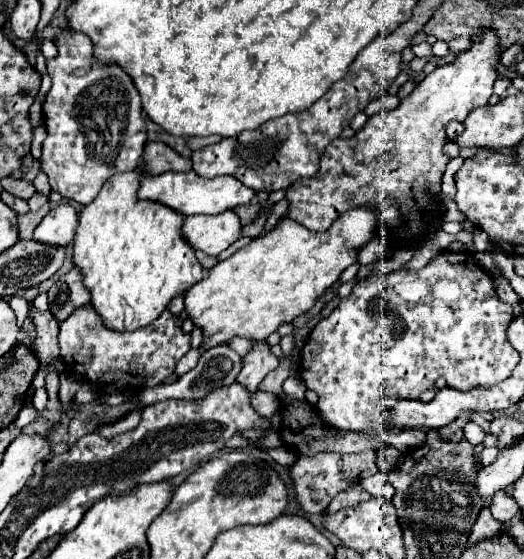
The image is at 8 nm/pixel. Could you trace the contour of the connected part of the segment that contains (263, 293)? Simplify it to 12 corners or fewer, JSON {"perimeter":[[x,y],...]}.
{"perimeter":[[377,214],[327,232],[283,218],[185,296],[201,350],[267,340],[371,240]]}

